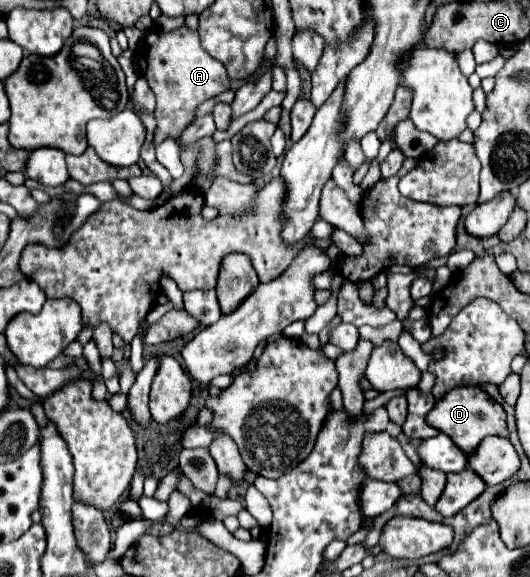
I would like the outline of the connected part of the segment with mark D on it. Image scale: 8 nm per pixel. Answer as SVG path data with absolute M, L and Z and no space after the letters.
M462 386L450 390L442 400L436 402L436 406L430 410L430 416L426 418L430 426L438 428L446 436L452 438L452 442L466 454L474 454L480 442L486 436L502 436L508 438L508 428L506 428L506 412L504 408L480 386Z

